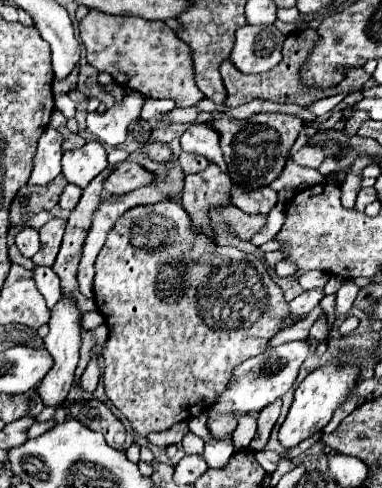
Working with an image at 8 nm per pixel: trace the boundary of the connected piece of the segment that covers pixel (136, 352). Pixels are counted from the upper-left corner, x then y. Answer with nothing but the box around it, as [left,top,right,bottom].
[93,201,305,435]

